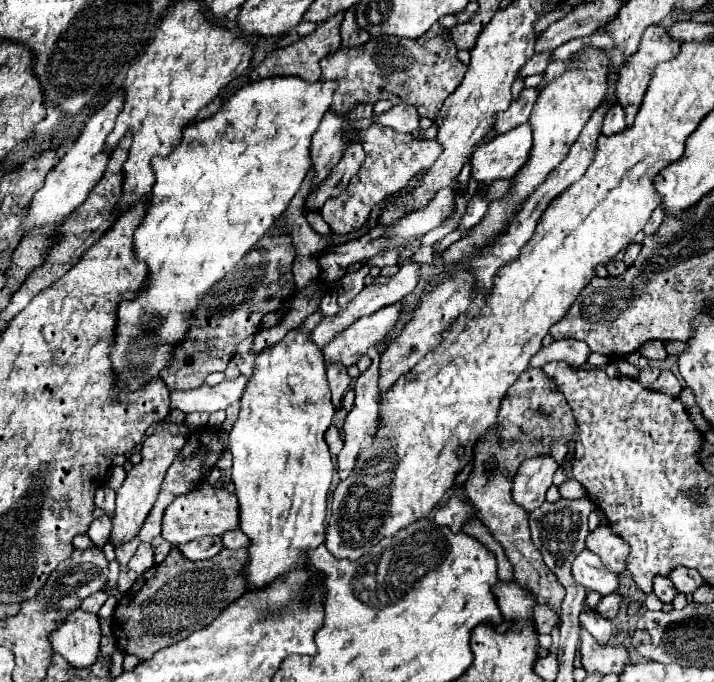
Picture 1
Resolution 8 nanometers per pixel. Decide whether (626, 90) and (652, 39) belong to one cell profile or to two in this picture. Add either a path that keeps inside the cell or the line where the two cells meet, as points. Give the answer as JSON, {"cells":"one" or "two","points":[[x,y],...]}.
{"cells":"one","points":[[632,64]]}

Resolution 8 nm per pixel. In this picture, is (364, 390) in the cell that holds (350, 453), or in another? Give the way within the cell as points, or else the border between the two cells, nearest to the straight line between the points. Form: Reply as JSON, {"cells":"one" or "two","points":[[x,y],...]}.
{"cells":"one","points":[[367,397]]}

